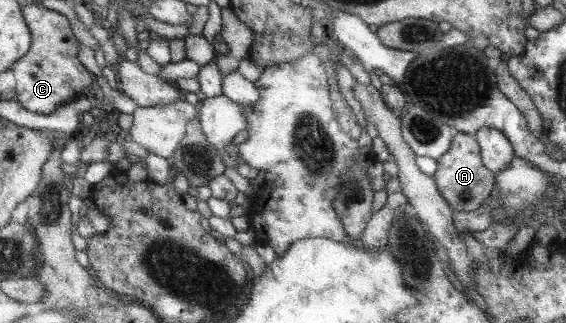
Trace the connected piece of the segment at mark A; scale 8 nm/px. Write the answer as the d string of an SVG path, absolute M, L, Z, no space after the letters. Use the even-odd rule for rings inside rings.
M453 133L449 150L446 150L437 160L434 175L442 197L452 211L473 212L481 200L485 200L493 190L493 174L486 169L481 159L481 150L471 136L463 133Z

